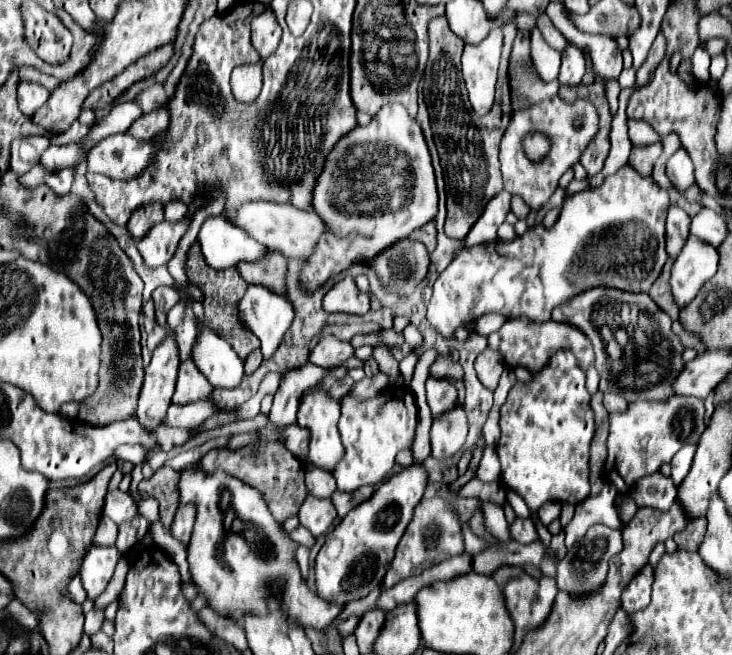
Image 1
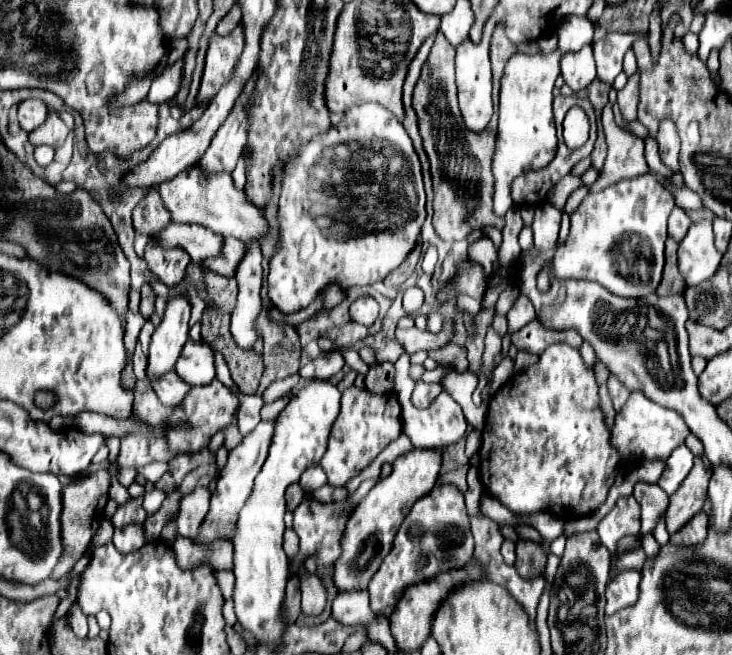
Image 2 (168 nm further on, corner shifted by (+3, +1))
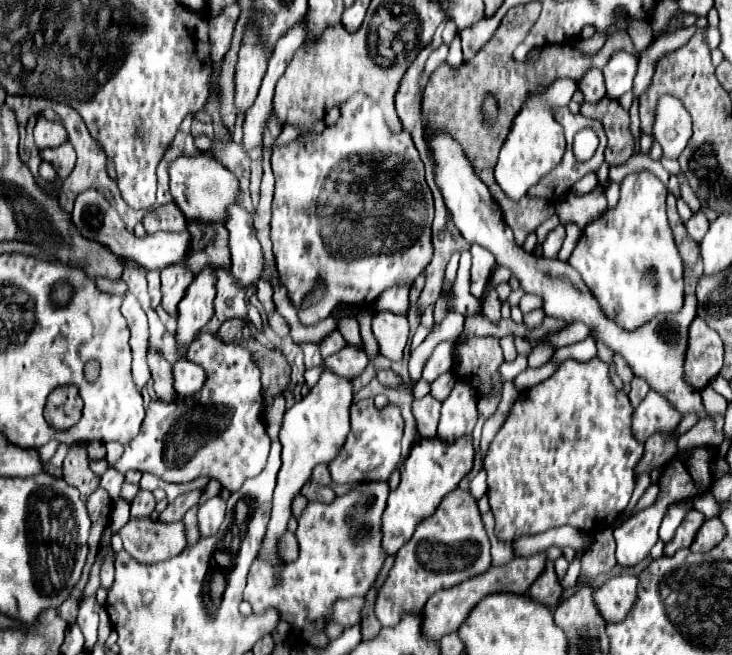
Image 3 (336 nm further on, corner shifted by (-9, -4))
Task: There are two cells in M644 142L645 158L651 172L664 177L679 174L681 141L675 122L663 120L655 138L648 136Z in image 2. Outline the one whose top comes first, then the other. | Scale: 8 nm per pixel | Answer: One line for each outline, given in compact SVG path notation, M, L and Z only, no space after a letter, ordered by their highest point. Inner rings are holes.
M671 119L663 120L659 125L658 133L655 135L655 140L659 145L661 161L674 174L679 174L681 141L675 122L672 122Z
M648 136L645 140L645 158L650 167L651 172L658 173L664 177L669 177L673 175L673 171L670 170L664 163L661 161L659 156L659 145L655 138Z

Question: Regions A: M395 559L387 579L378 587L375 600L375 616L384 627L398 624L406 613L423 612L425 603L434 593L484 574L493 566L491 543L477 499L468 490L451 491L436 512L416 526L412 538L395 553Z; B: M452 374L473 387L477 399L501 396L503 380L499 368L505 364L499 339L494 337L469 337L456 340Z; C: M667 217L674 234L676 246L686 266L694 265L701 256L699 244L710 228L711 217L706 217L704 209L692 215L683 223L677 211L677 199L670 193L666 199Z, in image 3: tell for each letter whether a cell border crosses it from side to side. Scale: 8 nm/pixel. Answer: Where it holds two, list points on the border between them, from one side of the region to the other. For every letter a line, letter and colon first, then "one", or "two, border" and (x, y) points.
A: one
B: one
C: two, border (685, 223), (686, 231), (698, 244)

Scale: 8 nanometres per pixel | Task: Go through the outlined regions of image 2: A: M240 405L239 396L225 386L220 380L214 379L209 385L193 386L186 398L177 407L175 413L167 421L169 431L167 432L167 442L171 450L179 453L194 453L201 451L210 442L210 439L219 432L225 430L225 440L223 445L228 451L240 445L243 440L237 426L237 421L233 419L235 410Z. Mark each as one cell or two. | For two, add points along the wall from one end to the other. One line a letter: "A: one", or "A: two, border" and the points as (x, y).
A: one

